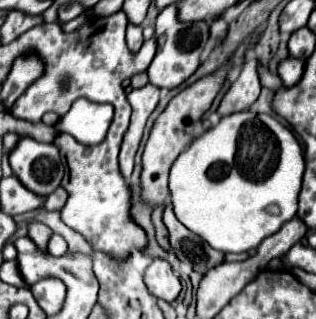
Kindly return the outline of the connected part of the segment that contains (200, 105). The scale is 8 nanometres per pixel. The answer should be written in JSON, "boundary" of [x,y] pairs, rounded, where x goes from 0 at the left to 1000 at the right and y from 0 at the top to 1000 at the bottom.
{"boundary":[[[684,223],[620,260],[608,260],[601,273],[576,279],[519,342],[519,354],[494,373],[481,417],[468,429],[456,486],[449,486],[449,618],[462,636],[475,643],[513,643],[525,630],[532,611],[532,536],[544,524],[544,511],[557,505],[557,492],[614,442],[614,429],[627,423],[620,392],[633,386],[633,367],[652,354],[652,342],[665,342],[690,279],[703,273],[715,248],[715,223]]]}

